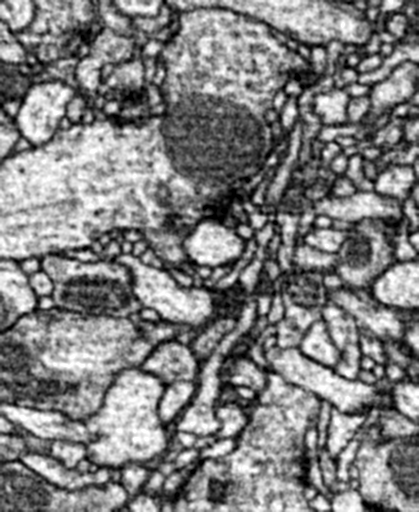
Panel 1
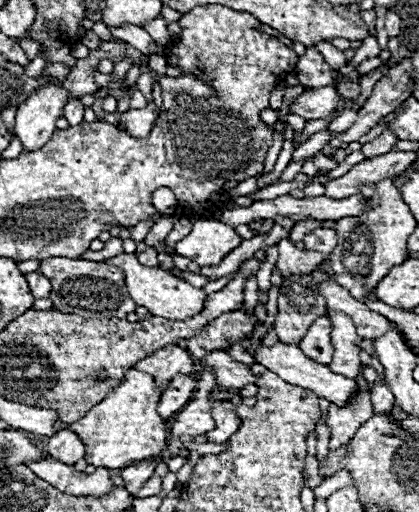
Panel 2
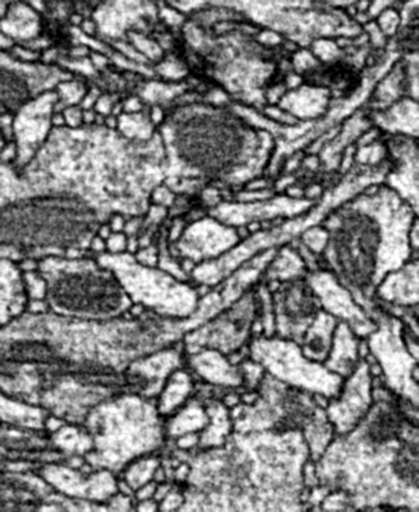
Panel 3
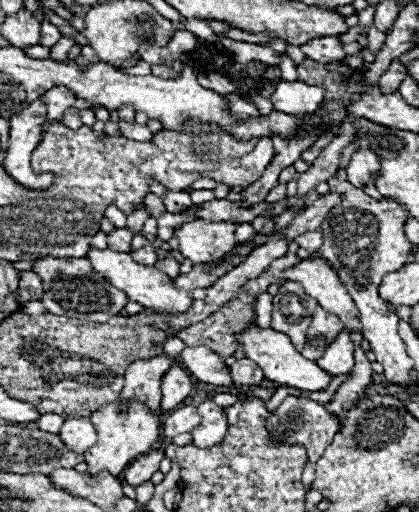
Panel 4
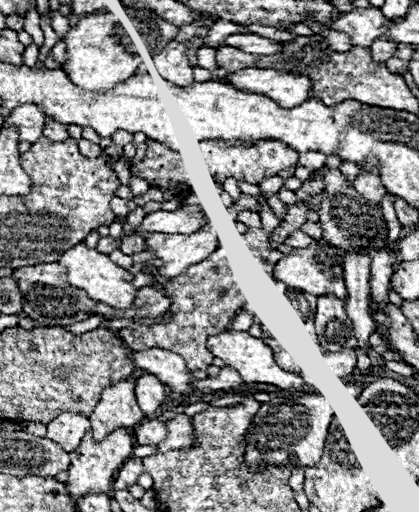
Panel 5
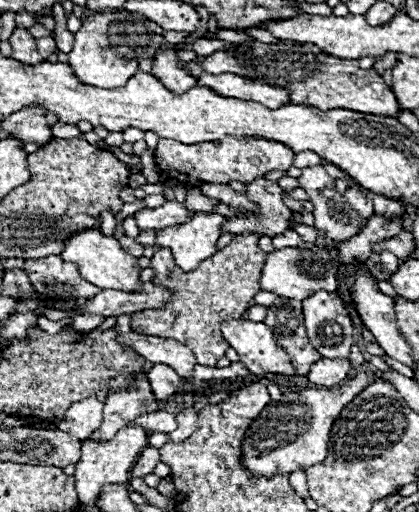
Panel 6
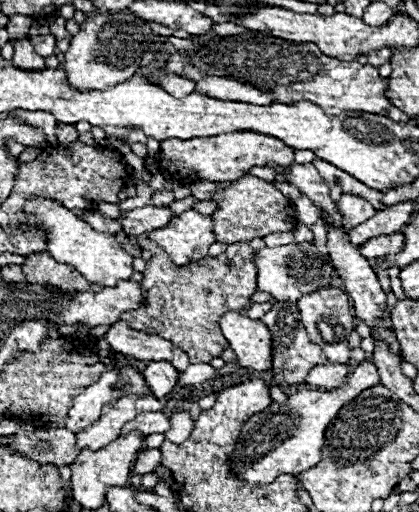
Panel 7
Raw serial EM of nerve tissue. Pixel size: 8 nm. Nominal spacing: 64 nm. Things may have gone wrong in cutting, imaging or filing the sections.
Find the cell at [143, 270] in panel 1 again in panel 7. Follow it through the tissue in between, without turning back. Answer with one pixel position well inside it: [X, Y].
[69, 240]

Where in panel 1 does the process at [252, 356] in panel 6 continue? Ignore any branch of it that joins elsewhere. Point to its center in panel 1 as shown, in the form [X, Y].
[347, 396]

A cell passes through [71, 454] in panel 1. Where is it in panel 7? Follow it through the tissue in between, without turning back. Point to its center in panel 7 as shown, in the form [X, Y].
[87, 408]

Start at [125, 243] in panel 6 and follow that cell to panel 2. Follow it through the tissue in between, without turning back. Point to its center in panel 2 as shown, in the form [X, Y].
[150, 258]

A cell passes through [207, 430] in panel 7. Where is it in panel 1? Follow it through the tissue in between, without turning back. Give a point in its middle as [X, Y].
[233, 506]

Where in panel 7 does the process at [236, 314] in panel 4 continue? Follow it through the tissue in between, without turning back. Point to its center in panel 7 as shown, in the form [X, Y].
[186, 309]

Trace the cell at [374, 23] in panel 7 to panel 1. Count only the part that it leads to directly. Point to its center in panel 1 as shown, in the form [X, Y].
[397, 25]

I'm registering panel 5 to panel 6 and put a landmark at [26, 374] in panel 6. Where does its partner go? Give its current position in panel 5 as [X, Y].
[13, 382]

